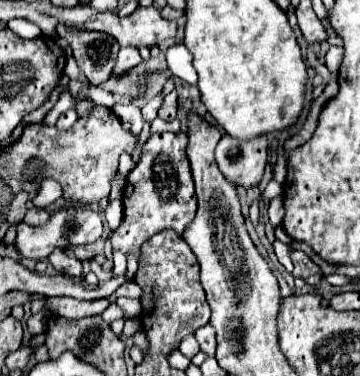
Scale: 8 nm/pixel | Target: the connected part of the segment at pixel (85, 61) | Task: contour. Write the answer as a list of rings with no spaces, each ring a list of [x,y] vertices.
[[[70,26],[58,28],[58,36],[68,40],[78,68],[84,72],[92,86],[104,84],[114,68],[118,56],[118,42],[102,32],[88,32]]]

